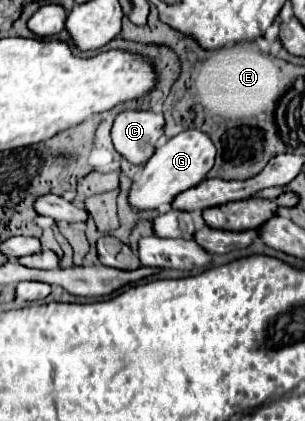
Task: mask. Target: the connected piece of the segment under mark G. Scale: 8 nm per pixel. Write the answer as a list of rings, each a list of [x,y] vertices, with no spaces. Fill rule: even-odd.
[[[186,130],[170,138],[152,154],[152,158],[142,166],[140,178],[134,180],[134,184],[130,186],[128,190],[130,208],[136,212],[144,212],[172,204],[180,192],[198,186],[206,178],[206,174],[214,166],[214,156],[216,156],[214,144],[200,130]]]

